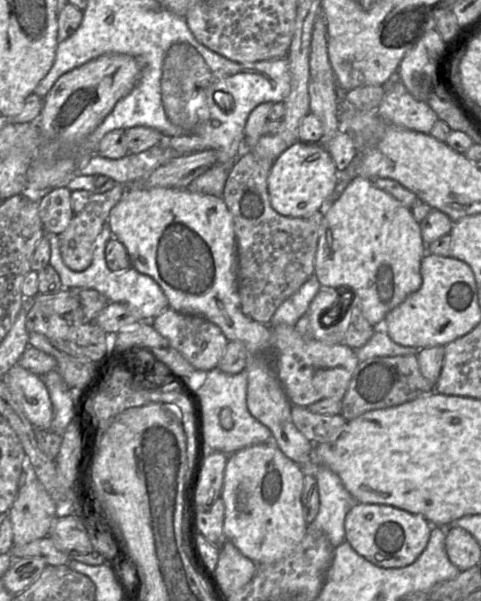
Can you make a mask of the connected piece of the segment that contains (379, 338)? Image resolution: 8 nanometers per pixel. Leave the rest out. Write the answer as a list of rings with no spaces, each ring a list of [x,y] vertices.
[[[381,326],[376,327],[374,334],[367,343],[356,349],[355,352],[359,362],[363,362],[374,357],[417,355],[418,350],[419,349],[414,347],[405,347],[395,343]]]

